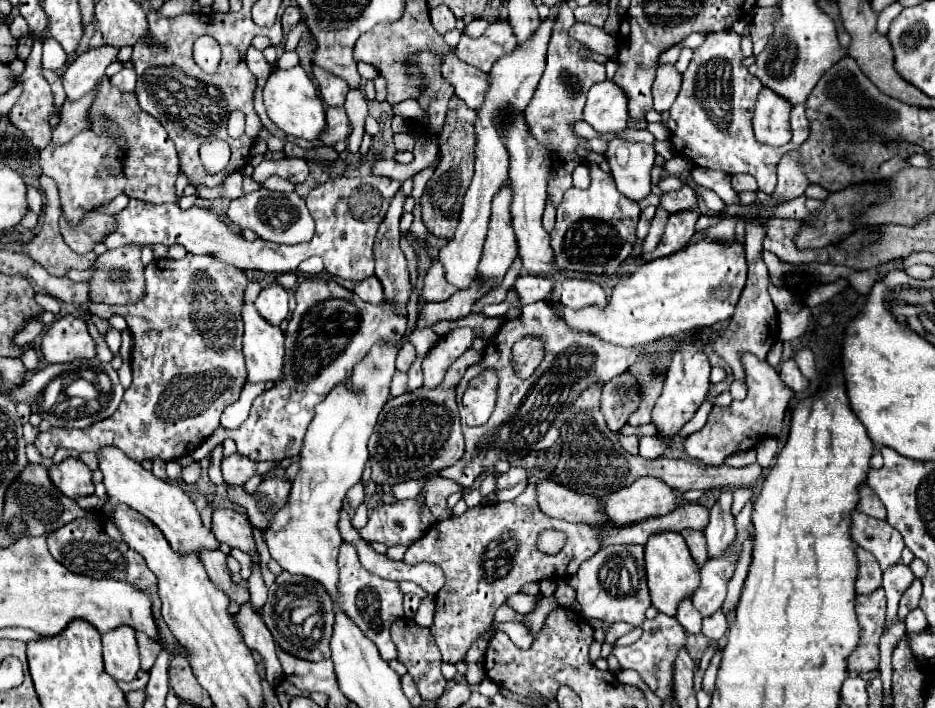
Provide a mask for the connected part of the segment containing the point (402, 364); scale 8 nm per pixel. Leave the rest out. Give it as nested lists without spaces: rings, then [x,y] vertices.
[[[406,342],[397,356],[396,369],[407,372],[411,363],[415,360],[416,355],[415,347],[410,342]]]

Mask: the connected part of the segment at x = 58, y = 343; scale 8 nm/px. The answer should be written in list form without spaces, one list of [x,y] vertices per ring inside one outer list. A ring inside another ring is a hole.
[[[62,316],[56,320],[44,334],[40,350],[44,362],[48,364],[62,364],[96,356],[96,344],[88,334],[86,322],[74,316]]]

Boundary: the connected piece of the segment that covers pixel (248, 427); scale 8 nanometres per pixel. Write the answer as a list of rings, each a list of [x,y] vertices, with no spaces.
[[[304,280],[296,290],[294,318],[286,328],[286,358],[284,358],[284,380],[264,390],[252,404],[248,420],[238,428],[226,432],[218,426],[196,450],[192,460],[204,460],[216,444],[232,438],[238,452],[250,460],[284,460],[296,458],[308,424],[314,418],[314,406],[320,404],[328,392],[350,380],[354,366],[368,354],[376,342],[396,344],[406,332],[406,318],[392,314],[392,302],[380,306],[368,306],[360,302],[354,292],[346,290],[334,280]]]

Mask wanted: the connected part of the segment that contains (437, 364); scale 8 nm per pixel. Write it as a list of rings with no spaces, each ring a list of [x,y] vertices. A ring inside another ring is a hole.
[[[456,328],[456,330],[448,332],[444,338],[440,338],[430,348],[430,352],[426,354],[426,358],[422,362],[424,386],[426,388],[440,386],[448,366],[458,356],[462,356],[472,346],[472,342],[476,338],[484,338],[484,332],[482,330],[474,330],[474,328]]]

